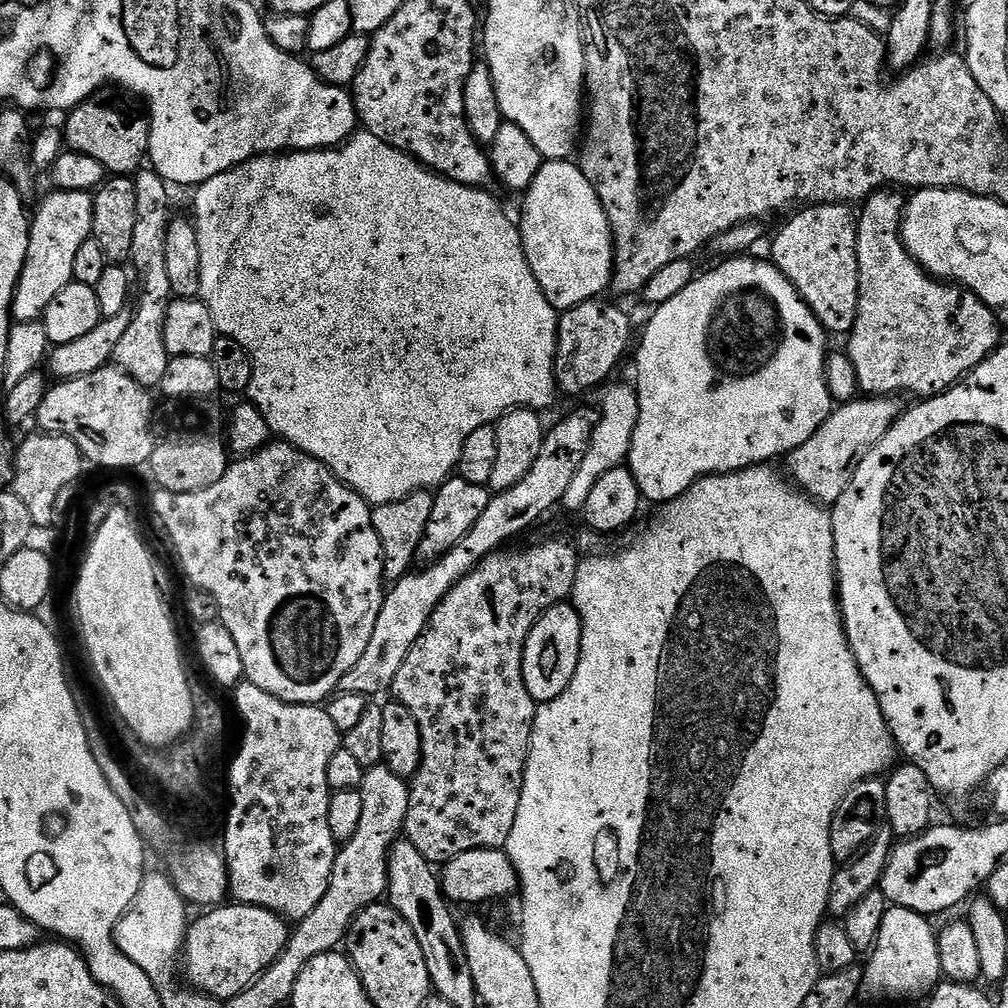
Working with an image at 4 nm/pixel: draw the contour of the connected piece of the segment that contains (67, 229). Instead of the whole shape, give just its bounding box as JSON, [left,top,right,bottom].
[12,190,94,323]

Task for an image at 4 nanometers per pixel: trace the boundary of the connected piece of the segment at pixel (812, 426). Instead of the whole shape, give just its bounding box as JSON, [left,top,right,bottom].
[626,254,834,506]

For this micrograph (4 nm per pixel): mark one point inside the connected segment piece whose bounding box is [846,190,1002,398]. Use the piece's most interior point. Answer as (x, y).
(913, 333)

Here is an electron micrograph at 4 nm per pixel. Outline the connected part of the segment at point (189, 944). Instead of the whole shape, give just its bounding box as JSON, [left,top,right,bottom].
[182,902,290,1002]

